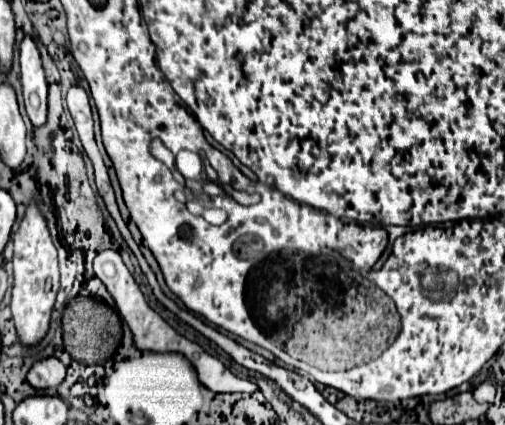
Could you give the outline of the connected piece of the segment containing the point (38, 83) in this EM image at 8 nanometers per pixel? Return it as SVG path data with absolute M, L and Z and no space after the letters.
M25 35L21 41L21 83L25 111L35 127L47 119L47 81L41 67L41 55L33 37Z

